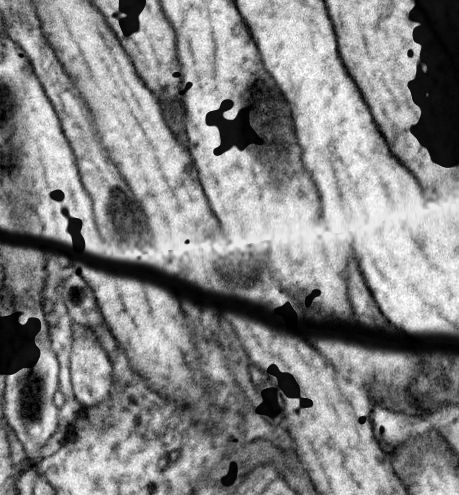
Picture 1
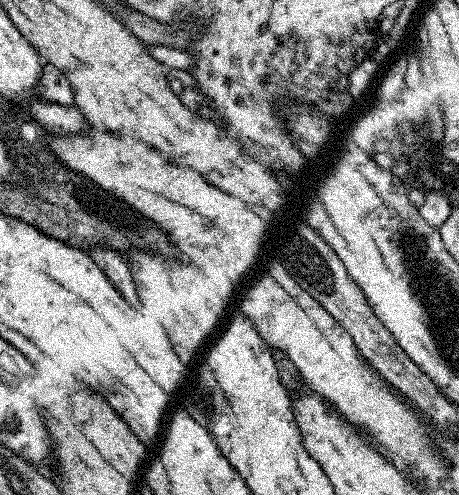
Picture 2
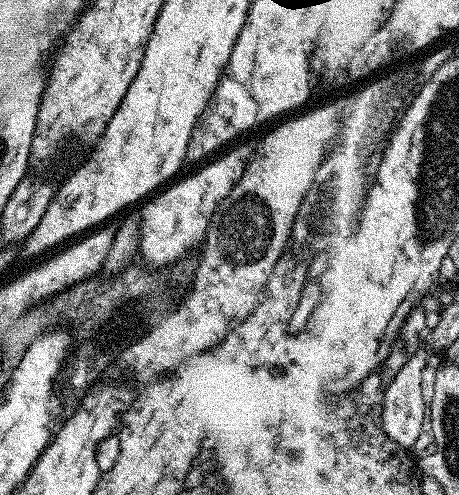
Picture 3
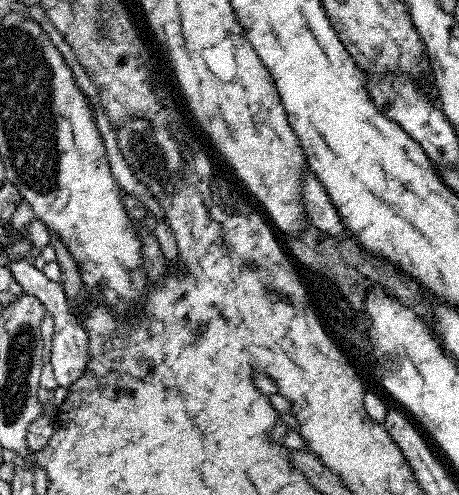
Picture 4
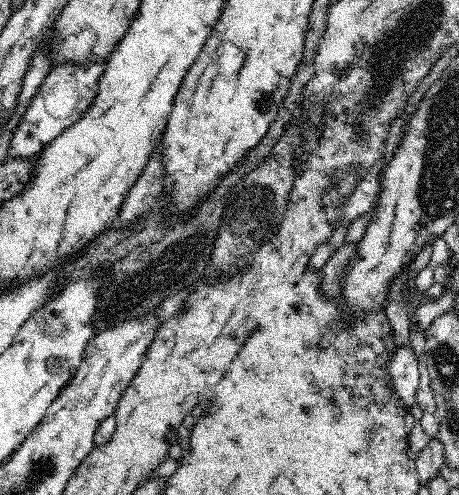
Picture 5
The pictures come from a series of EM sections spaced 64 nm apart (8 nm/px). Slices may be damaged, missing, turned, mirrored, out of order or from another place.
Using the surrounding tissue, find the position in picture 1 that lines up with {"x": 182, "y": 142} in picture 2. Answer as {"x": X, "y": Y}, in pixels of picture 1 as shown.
{"x": 284, "y": 345}

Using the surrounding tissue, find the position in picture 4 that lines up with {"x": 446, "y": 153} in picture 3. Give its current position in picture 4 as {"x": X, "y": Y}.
{"x": 26, "y": 101}

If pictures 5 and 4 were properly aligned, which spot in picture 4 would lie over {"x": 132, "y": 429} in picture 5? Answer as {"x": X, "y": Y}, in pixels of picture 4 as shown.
{"x": 344, "y": 407}

